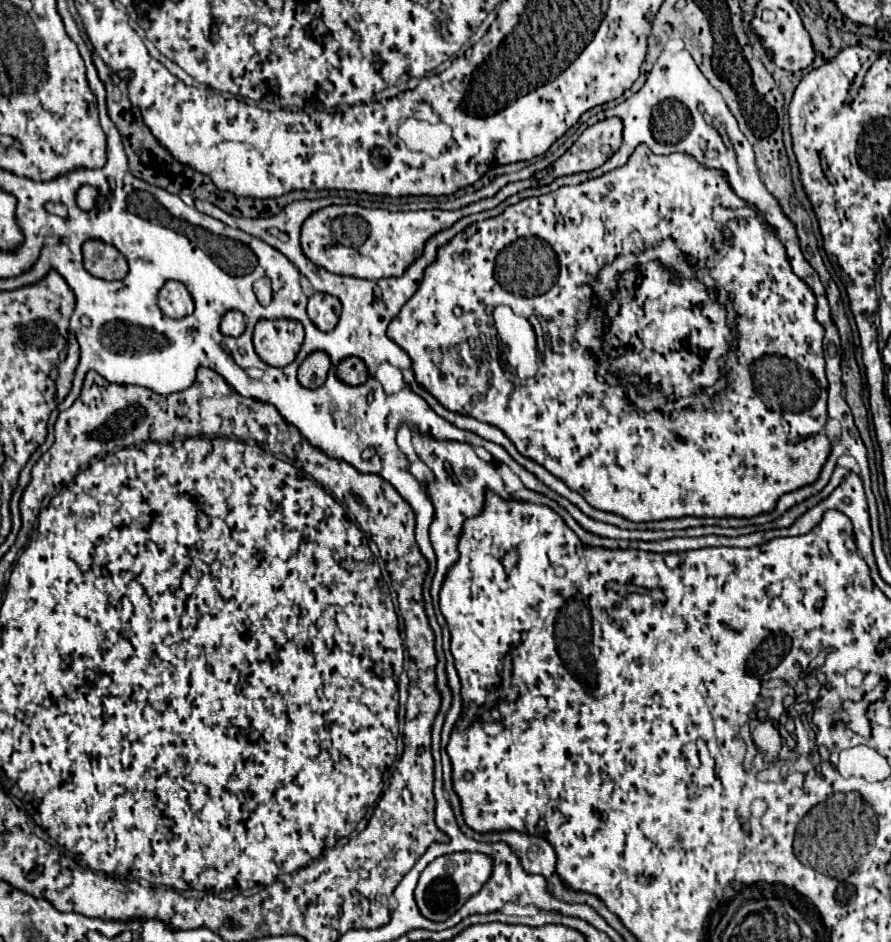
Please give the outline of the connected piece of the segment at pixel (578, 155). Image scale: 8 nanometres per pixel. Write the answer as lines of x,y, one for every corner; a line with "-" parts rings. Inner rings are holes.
604,118
600,122
596,122
594,126
588,126
578,140
566,150
566,154
562,154
550,168
550,174
538,181
540,186
548,185
556,176
564,176
564,174
574,174
574,172
588,172
594,170
598,166
602,166
622,144
622,122
620,118

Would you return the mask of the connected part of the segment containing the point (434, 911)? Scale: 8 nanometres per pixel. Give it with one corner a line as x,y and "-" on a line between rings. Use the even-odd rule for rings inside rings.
454,852
432,860
422,872
416,886
416,902
422,916
436,922
452,916
456,910
462,908
462,904
470,896
474,896
488,882
488,878
492,876
492,868
494,868
492,858
480,852

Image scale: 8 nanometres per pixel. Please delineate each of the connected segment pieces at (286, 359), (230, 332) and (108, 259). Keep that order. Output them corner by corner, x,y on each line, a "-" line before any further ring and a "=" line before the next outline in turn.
258,320
254,328
254,348
262,362
282,368
290,364
304,340
304,328
296,320
=
238,310
226,312
226,316
222,318
222,324
220,324
220,332
224,336
240,336
244,332
244,328
246,328
244,316
=
88,240
82,246
84,268
102,280
122,280
128,274
126,258
112,246
102,240

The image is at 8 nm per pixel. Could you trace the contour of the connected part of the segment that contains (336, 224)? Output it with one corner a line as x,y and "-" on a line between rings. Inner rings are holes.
496,196
478,200
474,204
468,204
460,210
416,210
416,212
388,212
382,208
362,208
358,204
346,204
346,206
326,206
316,210
302,226
300,232
300,246
304,256
314,262
316,266
322,266
324,270
340,276
354,276
354,278
366,278
366,280
380,280
390,276
400,276
424,250
426,240
444,230
450,228
456,220
462,216
470,216
488,208
496,206
-
358,216
362,216
368,226
368,238
362,242
358,238

